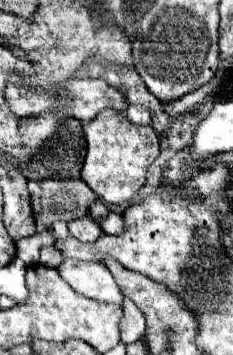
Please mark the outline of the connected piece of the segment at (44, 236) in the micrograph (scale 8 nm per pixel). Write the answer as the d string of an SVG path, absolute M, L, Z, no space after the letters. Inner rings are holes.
M46 229L40 235L32 235L26 239L20 239L16 243L16 255L26 263L26 265L36 265L40 259L40 249L46 245L54 245L54 235Z

